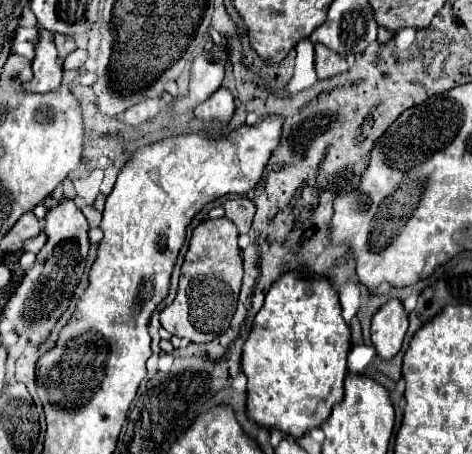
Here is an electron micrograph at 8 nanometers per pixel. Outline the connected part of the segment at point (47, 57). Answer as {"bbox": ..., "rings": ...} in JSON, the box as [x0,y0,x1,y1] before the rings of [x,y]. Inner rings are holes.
{"bbox":[22,27,62,93],"rings":[[[38,27],[36,55],[32,59],[34,79],[30,83],[22,83],[24,91],[30,93],[48,93],[56,91],[62,83],[62,61],[54,47],[54,33]]]}

